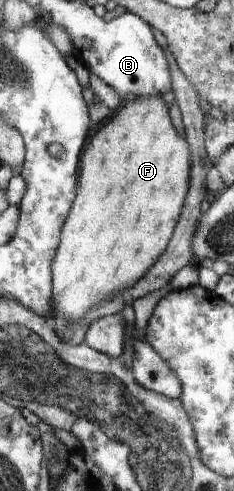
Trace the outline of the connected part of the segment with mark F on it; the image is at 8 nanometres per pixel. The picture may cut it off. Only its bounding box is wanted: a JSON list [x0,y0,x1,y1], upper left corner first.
[54,94,188,321]

